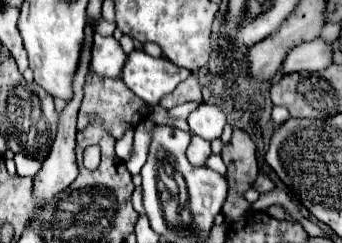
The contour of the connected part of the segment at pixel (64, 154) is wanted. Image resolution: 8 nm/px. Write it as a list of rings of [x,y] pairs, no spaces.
[[[88,23],[86,25],[86,39],[84,39],[84,45],[82,45],[82,55],[80,55],[80,63],[78,63],[78,71],[74,73],[74,97],[66,103],[60,119],[58,119],[58,133],[56,133],[56,139],[50,147],[50,155],[44,159],[44,165],[40,169],[40,173],[36,175],[34,179],[34,195],[40,203],[46,203],[50,201],[56,193],[60,193],[62,189],[66,189],[78,175],[78,167],[76,167],[76,155],[74,155],[74,147],[76,147],[76,119],[78,119],[78,107],[82,103],[82,87],[84,87],[84,77],[88,73],[88,65],[90,65],[90,49],[92,49],[92,35],[94,35],[94,25]]]

